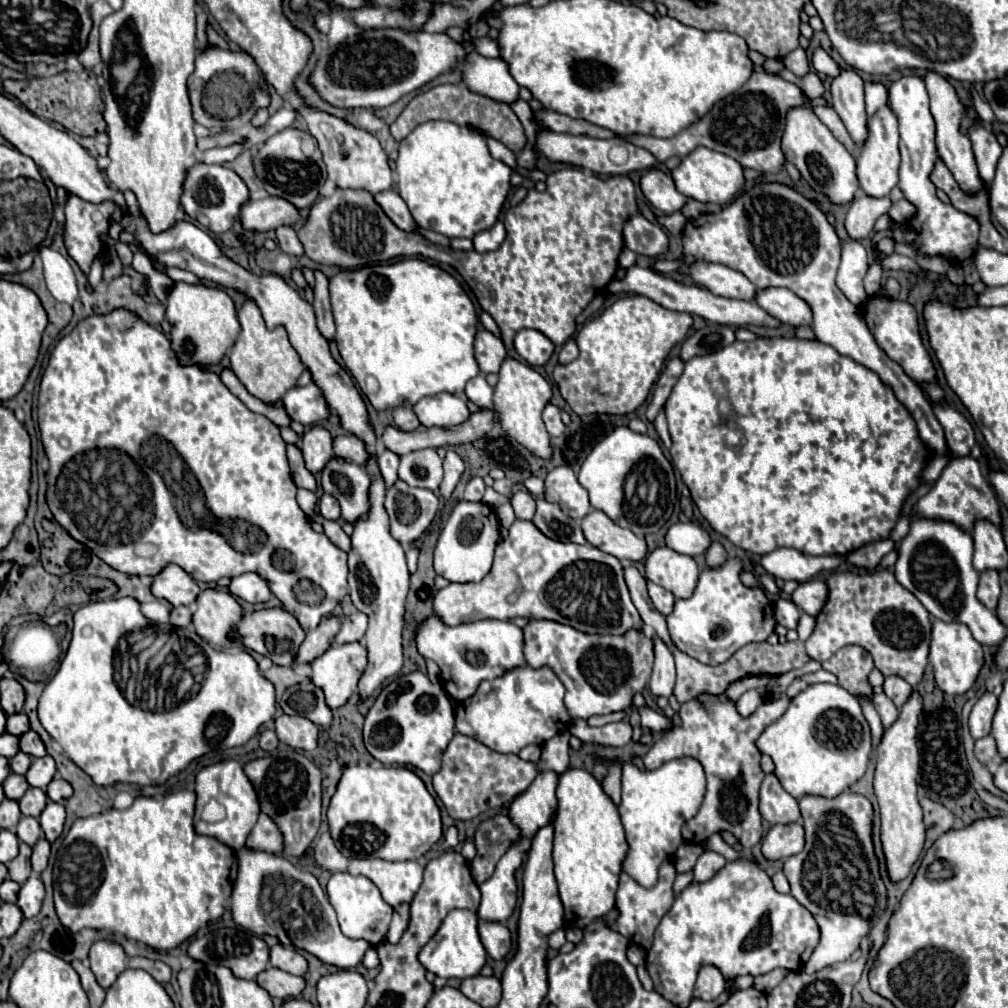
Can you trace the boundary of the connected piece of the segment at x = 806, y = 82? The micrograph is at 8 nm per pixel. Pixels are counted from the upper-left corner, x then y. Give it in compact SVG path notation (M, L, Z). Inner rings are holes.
M784 68L781 70L779 76L789 82L797 84L797 86L801 86L803 92L805 92L809 98L819 98L819 96L823 94L823 83L821 78L817 76L817 72L809 72L809 74L805 74L803 77L797 77L787 68Z

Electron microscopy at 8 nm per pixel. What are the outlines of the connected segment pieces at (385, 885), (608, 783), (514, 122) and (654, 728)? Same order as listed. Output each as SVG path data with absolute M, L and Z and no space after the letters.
M357 858L357 860L351 860L349 862L349 874L361 874L365 878L369 878L379 890L381 890L381 896L387 904L391 906L399 906L403 902L411 902L415 892L419 890L421 886L421 880L423 880L423 868L417 864L417 862L387 862L387 860L377 860L377 858Z
M607 774L603 780L603 790L613 798L615 804L619 804L619 800L621 800L621 776Z
M445 84L445 86L435 86L419 96L415 96L405 112L393 122L393 128L391 128L391 134L397 142L401 142L415 126L423 124L423 122L429 122L429 120L449 120L449 122L455 122L455 124L461 124L461 126L475 126L481 130L483 136L491 136L499 142L503 142L509 150L513 152L519 152L525 148L525 132L523 132L523 126L519 122L519 118L515 116L515 112L507 106L507 104L497 104L495 100L489 100L485 96L477 96L473 92L469 92L463 84Z
M639 708L639 714L641 714L641 726L649 728L651 732L661 732L661 730L673 728L671 718L657 714L657 712L651 712L649 708Z

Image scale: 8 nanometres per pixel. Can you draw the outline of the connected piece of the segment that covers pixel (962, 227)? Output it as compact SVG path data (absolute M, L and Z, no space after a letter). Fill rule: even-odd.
M905 76L889 88L889 106L899 120L899 150L901 150L901 166L899 166L899 188L903 196L917 208L915 216L905 222L905 228L915 232L915 250L919 256L943 256L955 258L963 262L973 256L979 238L979 224L965 212L953 208L953 204L943 204L935 194L935 184L931 182L931 172L935 168L937 146L935 146L935 120L929 110L929 96L923 78Z

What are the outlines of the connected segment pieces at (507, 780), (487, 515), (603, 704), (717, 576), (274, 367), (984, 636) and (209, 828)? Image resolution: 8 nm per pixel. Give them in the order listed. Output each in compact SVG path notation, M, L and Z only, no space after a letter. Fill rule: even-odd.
M455 732L443 754L443 766L433 776L433 788L453 820L471 820L499 812L501 806L507 806L515 796L525 792L535 776L537 770L533 762L525 762L517 754L493 752L477 744L477 740L469 740L469 736Z
M459 502L445 528L441 530L437 548L435 548L435 572L449 582L467 584L481 582L493 564L493 552L499 540L499 520L493 508L483 502Z
M529 620L523 628L525 636L525 660L531 668L549 666L565 686L565 708L571 718L583 718L595 714L609 714L631 706L633 696L647 686L653 668L653 640L643 630L627 630L621 636L611 634L585 634L573 626L553 620Z
M737 558L727 560L719 568L705 568L695 594L687 600L677 600L675 610L667 616L673 644L703 664L721 664L745 644L765 642L775 628L771 600L763 590L743 586L739 580L741 570Z
M247 300L243 304L243 308L237 312L237 316L241 322L241 334L229 356L231 370L241 380L241 384L249 390L249 394L263 400L265 404L275 404L283 398L283 394L287 390L291 390L297 384L305 366L301 364L295 348L289 344L287 332L283 328L275 328L273 332L267 330L261 310L251 300Z
M917 520L909 530L909 536L897 546L899 560L895 564L897 582L907 588L927 608L935 620L967 624L979 644L999 646L1007 628L997 616L987 610L975 596L979 572L973 568L973 538L969 532L961 532L955 524L937 524L937 520Z
M223 760L223 762L217 762L217 764L211 764L207 768L203 768L197 778L195 778L195 794L197 794L197 808L195 808L195 832L201 834L201 836L213 836L217 838L219 842L227 844L229 848L233 848L235 852L241 850L245 846L245 840L249 836L249 832L253 830L255 822L257 822L257 816L259 816L259 804L257 804L257 794L253 790L253 786L249 784L249 778L245 776L243 768L239 762L235 760ZM215 798L217 802L221 802L227 810L227 816L219 822L205 822L201 818L201 812L203 812L203 806Z

